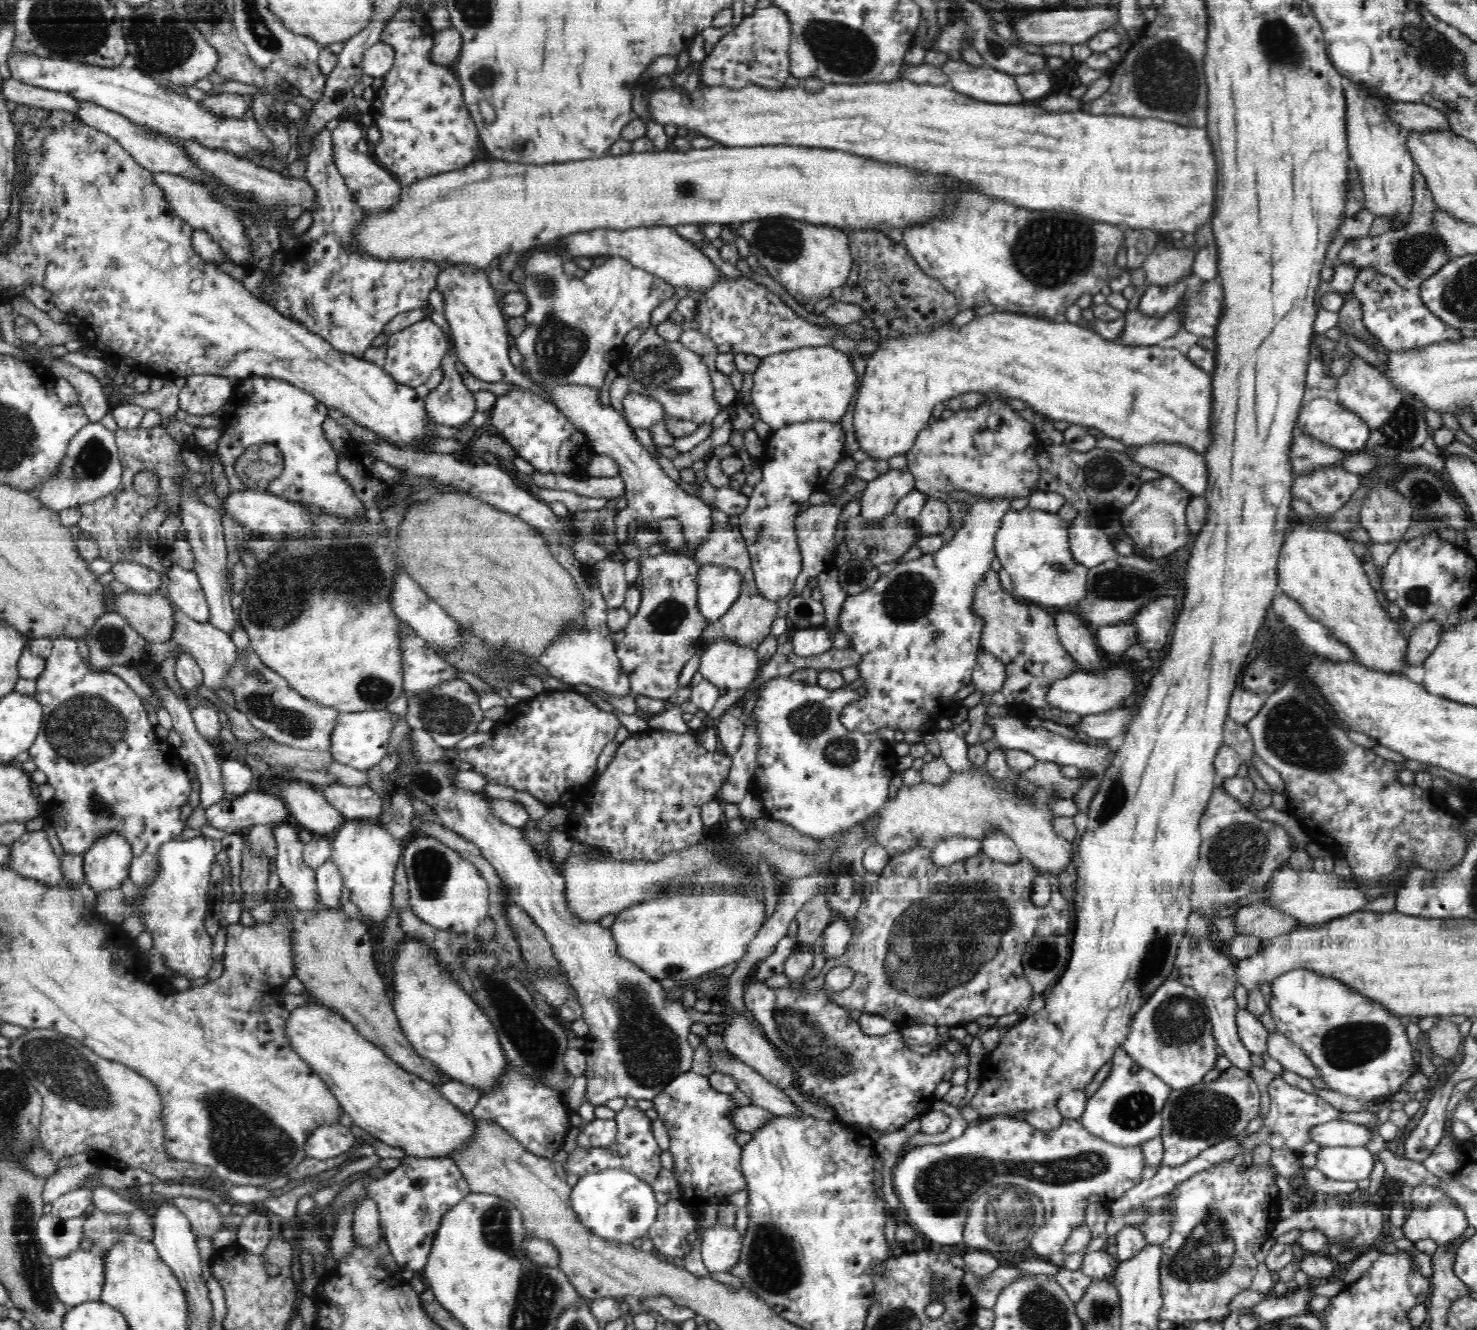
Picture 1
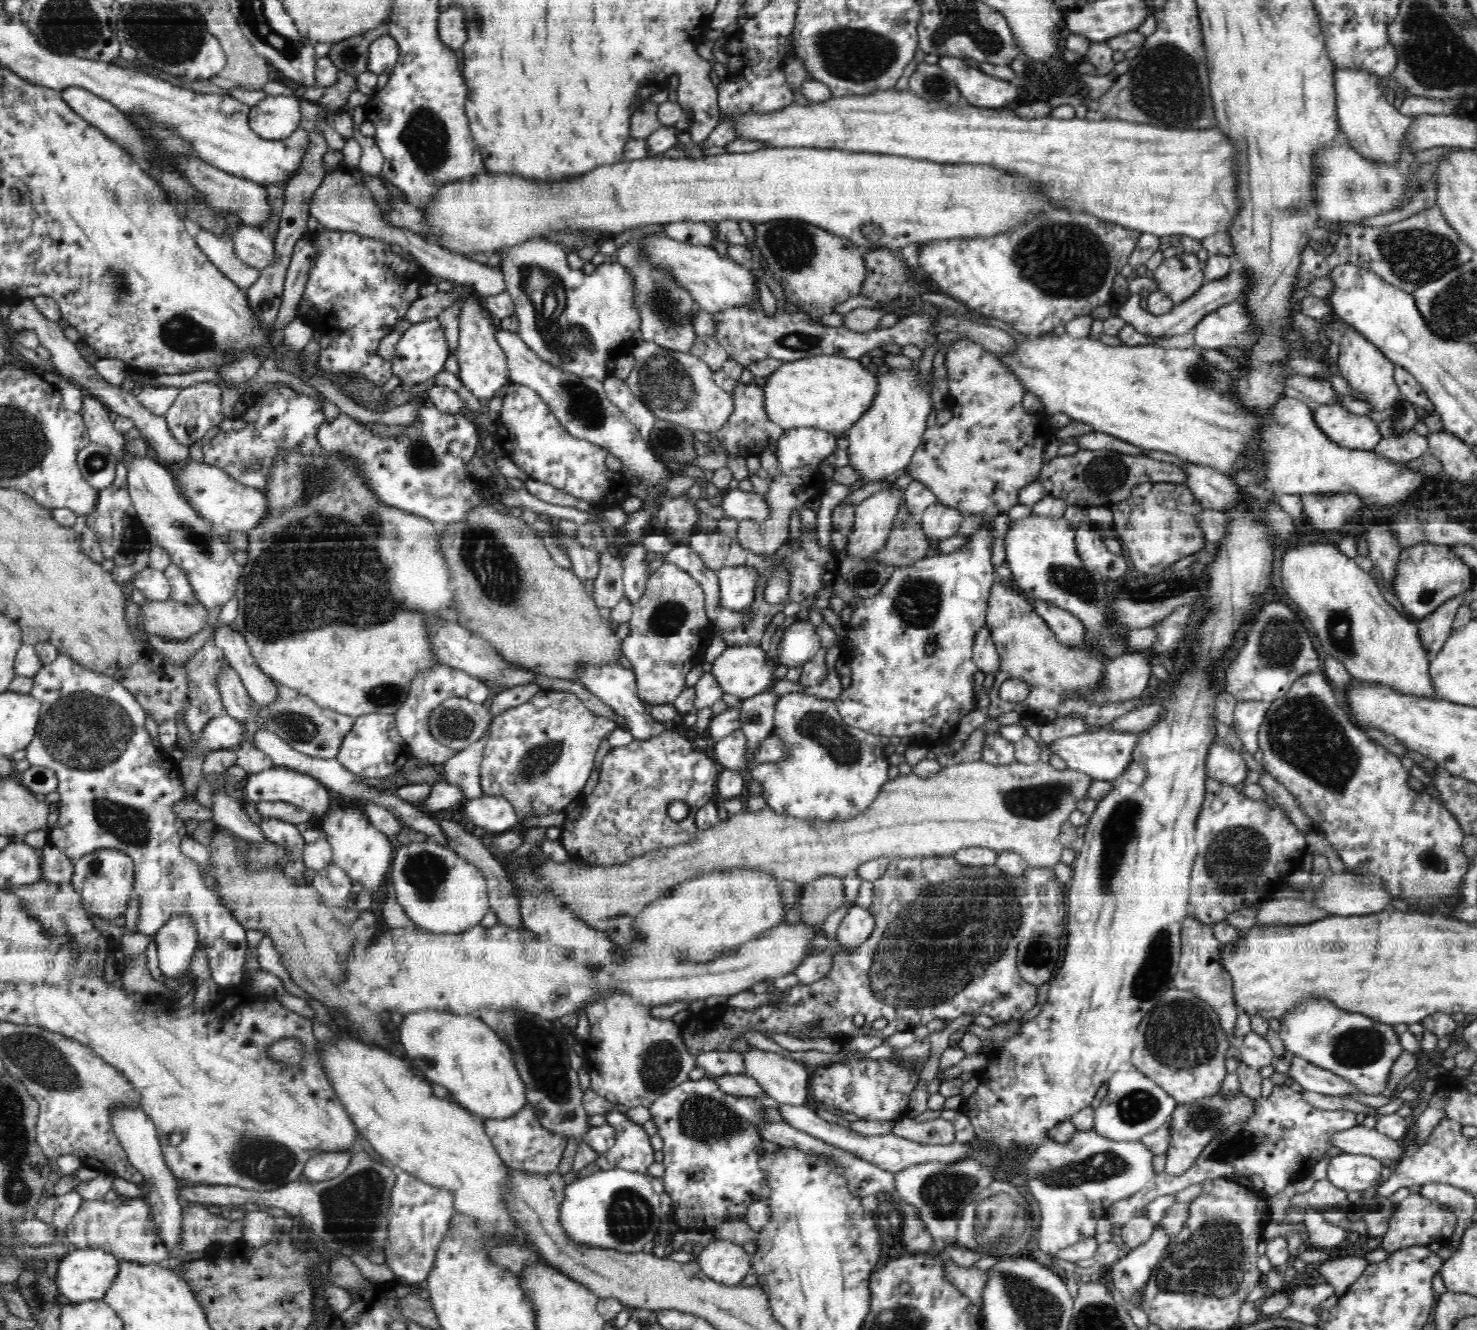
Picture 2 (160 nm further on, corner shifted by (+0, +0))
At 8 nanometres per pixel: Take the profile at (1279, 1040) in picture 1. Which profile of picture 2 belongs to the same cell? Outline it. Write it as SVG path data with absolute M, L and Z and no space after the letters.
M1293 1055L1289 1076L1305 1090L1340 1097L1363 1093L1360 1090L1355 1090L1354 1086L1346 1082L1346 1079L1339 1078L1333 1072L1324 1070L1304 1060L1301 1056Z

